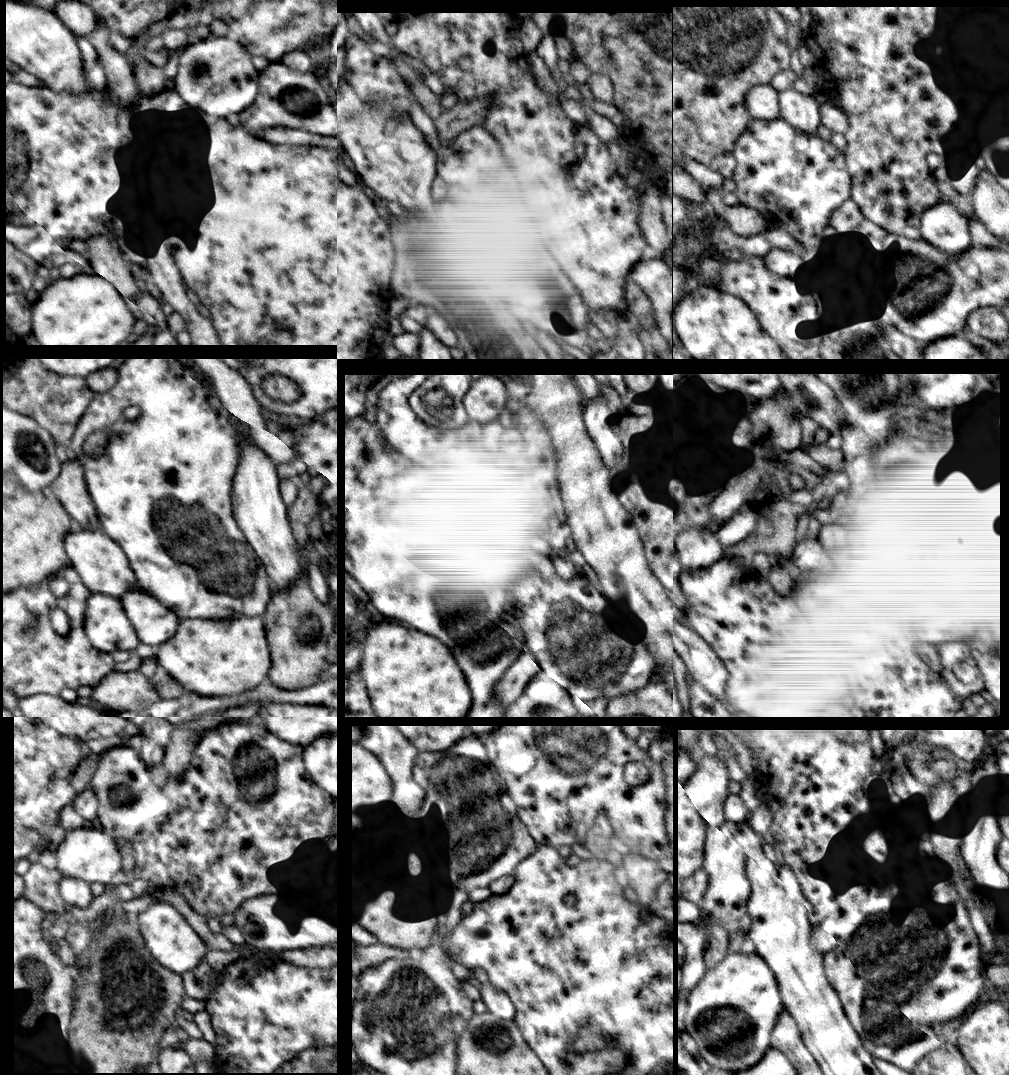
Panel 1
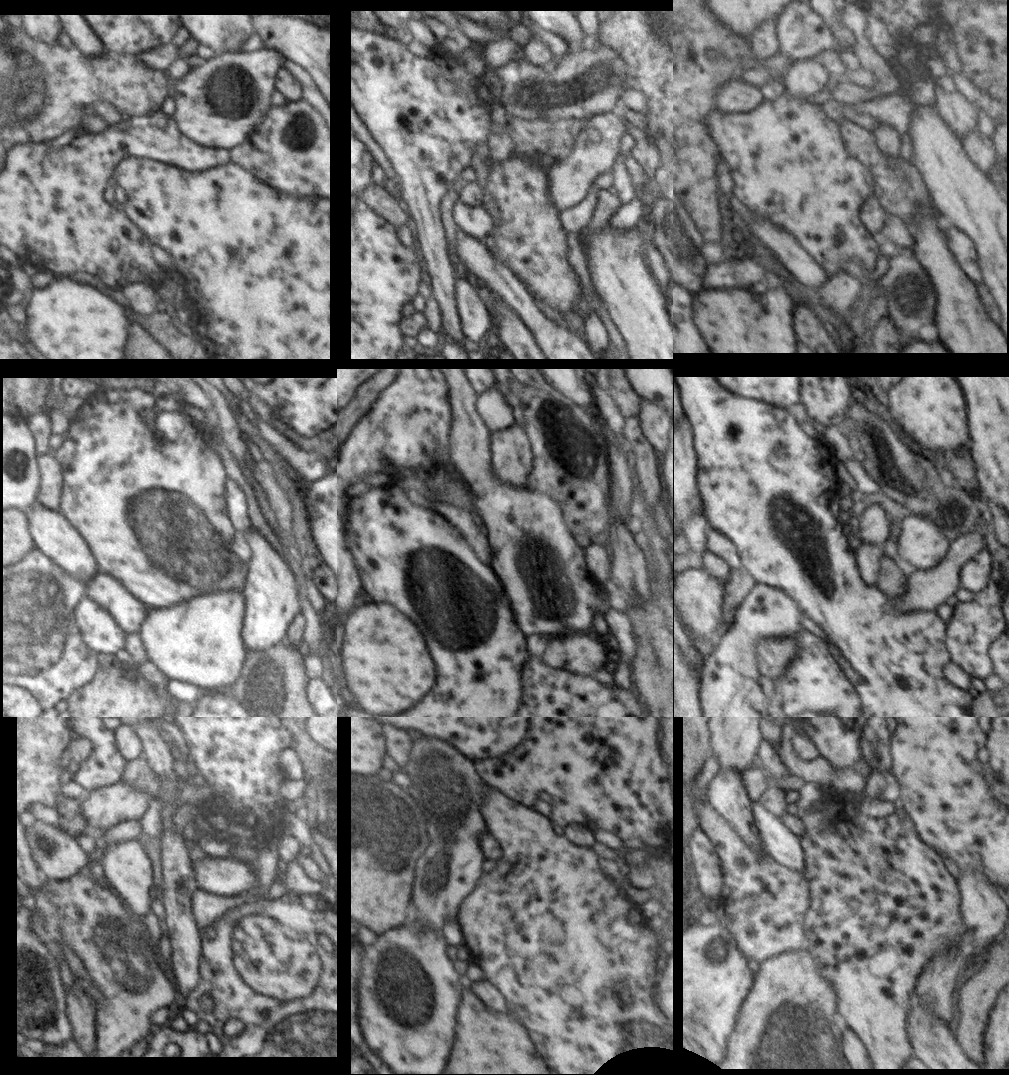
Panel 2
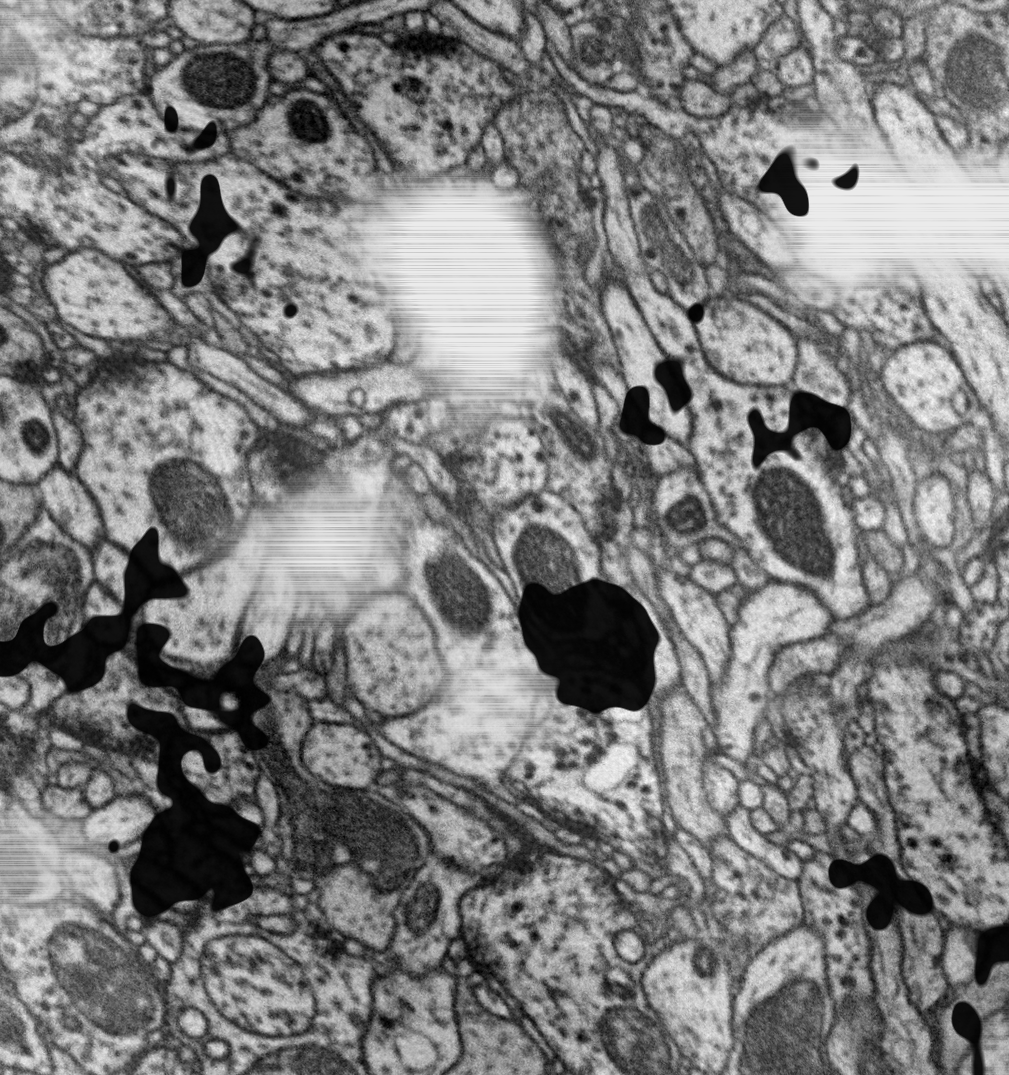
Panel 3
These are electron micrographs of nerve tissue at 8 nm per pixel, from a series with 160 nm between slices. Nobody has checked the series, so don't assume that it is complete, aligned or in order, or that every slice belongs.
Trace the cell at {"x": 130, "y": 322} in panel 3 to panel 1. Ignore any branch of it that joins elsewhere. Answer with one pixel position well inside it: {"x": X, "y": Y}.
{"x": 78, "y": 319}

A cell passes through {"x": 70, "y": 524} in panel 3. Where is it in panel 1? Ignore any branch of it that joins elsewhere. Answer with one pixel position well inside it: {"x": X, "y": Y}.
{"x": 105, "y": 569}

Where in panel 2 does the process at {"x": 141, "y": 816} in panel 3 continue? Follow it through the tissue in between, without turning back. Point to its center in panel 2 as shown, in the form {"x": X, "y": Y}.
{"x": 103, "y": 809}

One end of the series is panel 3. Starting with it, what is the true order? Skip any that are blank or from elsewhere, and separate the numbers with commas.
3, 2, 1

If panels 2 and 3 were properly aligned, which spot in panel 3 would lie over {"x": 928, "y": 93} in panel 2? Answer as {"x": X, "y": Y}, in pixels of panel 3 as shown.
{"x": 909, "y": 95}

